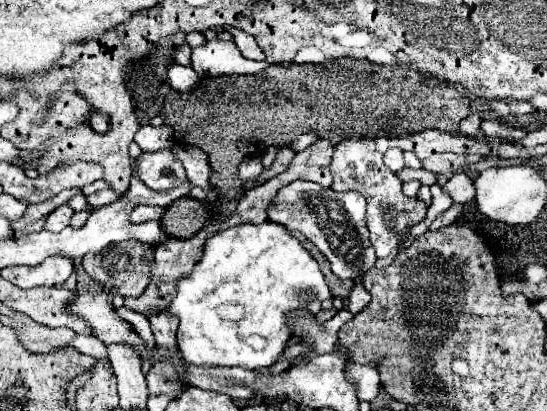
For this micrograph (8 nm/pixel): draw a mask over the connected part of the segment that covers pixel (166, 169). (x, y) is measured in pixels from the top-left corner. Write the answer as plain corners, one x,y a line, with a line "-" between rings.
170,150
142,152
136,158
136,166
138,166
140,180
156,192
170,190
188,182
182,164
174,158

